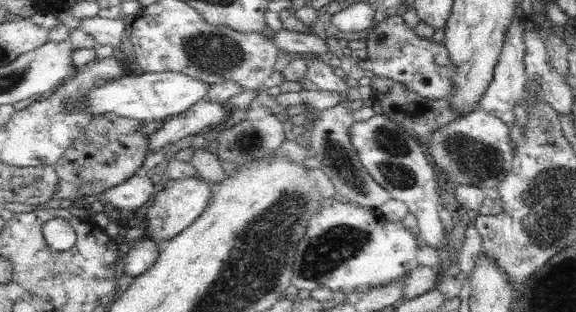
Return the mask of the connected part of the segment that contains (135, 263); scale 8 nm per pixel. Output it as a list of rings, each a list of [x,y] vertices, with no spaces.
[[[147,237],[133,239],[130,241],[130,249],[123,265],[124,274],[134,278],[143,275],[154,265],[160,250],[161,246]]]

